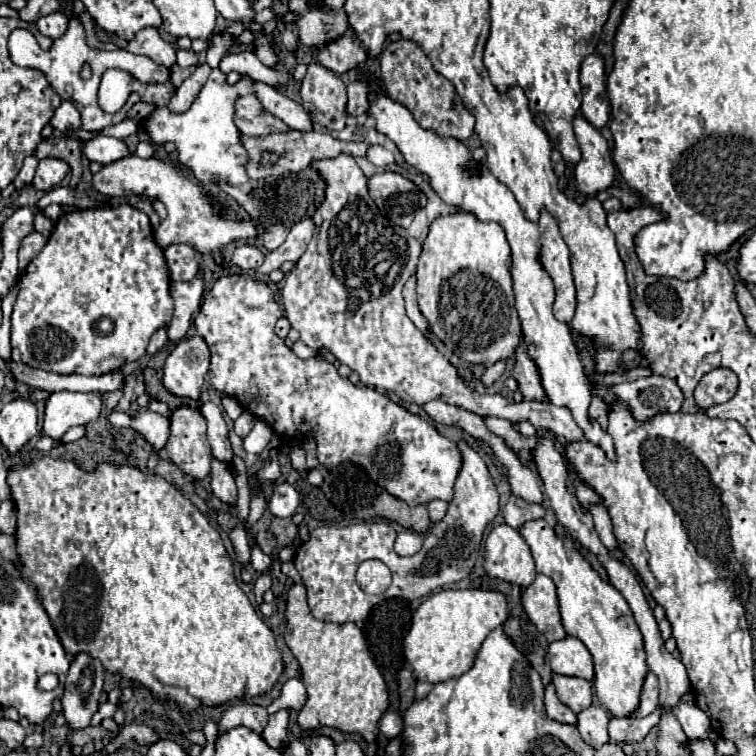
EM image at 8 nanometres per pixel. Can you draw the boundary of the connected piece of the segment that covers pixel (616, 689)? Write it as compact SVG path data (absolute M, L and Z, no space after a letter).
M546 519L526 521L518 533L526 539L536 561L536 571L548 575L558 591L562 625L568 635L580 639L594 659L594 689L612 717L628 717L638 707L642 679L648 673L642 633L622 593L590 565L570 537L562 537Z

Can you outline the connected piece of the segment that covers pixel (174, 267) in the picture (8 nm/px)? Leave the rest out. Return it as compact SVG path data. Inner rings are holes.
M170 245L164 249L164 259L172 281L192 281L200 275L200 257L192 245Z

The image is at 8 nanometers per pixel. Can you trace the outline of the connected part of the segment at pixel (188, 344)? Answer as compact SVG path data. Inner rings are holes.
M200 335L182 339L174 345L162 367L164 387L178 397L198 401L208 373L210 351Z

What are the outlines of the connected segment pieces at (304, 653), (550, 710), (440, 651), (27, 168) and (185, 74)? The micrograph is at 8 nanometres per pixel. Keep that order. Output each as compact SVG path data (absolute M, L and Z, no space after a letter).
M296 583L288 591L284 639L300 663L301 681L308 693L308 701L298 713L298 725L302 729L328 725L346 733L358 733L372 743L378 735L378 721L388 709L388 691L362 630L354 623L326 625L314 619L306 603L306 587Z
M548 683L548 685L546 685L544 709L546 709L548 717L550 717L550 719L554 719L554 721L570 723L570 725L574 725L574 723L576 723L576 713L574 713L574 711L570 711L564 703L560 703L560 701L558 701L558 697L556 697L556 693L554 693L554 685L552 685L552 683Z
M442 589L432 593L414 613L412 627L404 639L404 655L414 667L418 681L442 683L466 673L478 647L488 633L500 627L508 617L506 597L500 591L484 589Z
M28 155L24 159L24 165L20 169L20 173L14 177L14 187L16 189L22 189L22 187L28 187L32 183L32 177L36 173L36 165L38 165L38 159L34 155Z
M174 65L174 67L170 67L170 79L172 79L172 83L174 83L174 87L180 87L180 83L184 81L184 79L188 79L192 73L194 73L194 69L196 69L196 65L192 65L192 67L180 67L180 65Z

